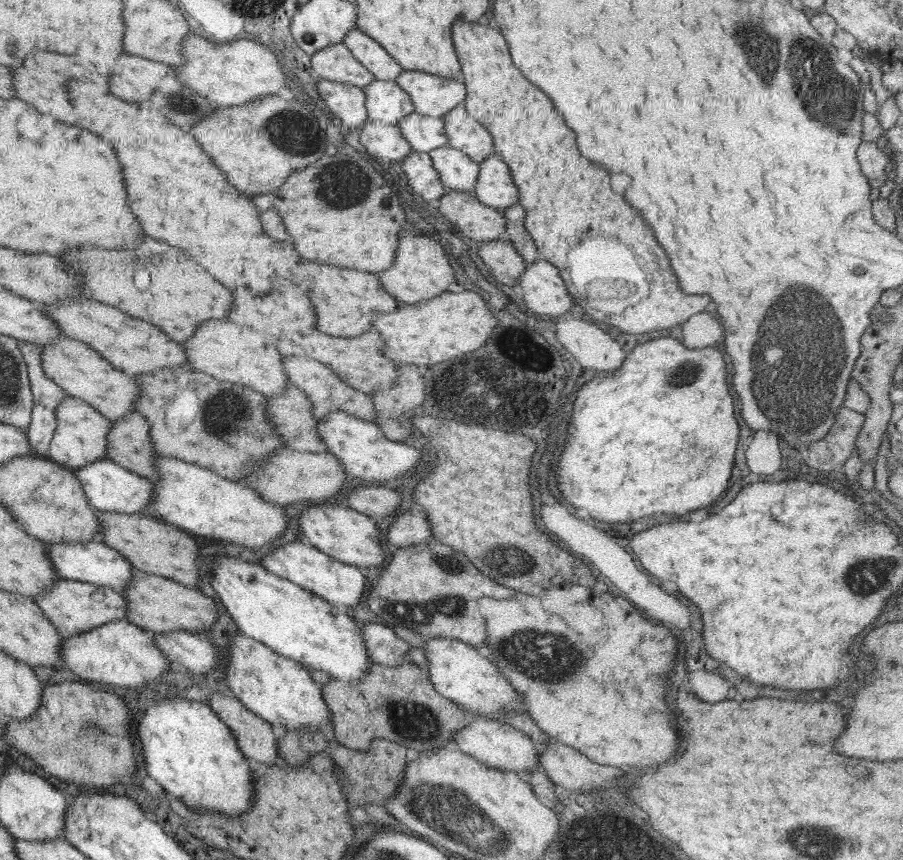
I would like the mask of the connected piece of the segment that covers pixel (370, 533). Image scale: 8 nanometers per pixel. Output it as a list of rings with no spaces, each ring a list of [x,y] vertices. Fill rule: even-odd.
[[[333,502],[316,503],[301,511],[298,519],[300,536],[307,544],[320,550],[323,554],[354,567],[380,568],[385,562],[385,552],[381,544],[381,532],[375,520],[360,511],[341,508]]]

